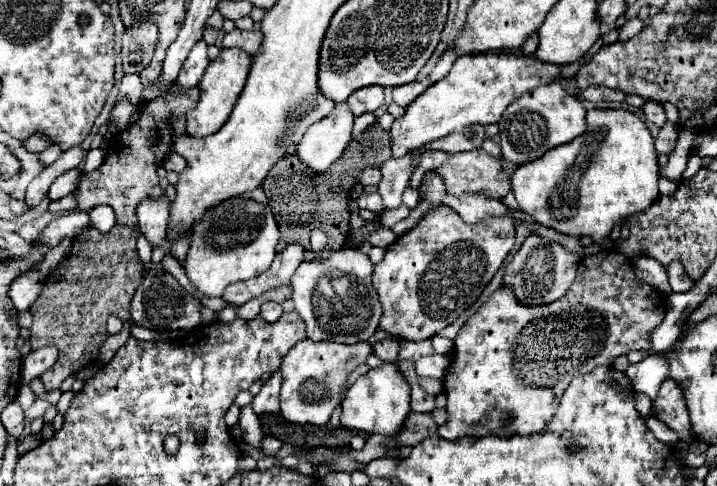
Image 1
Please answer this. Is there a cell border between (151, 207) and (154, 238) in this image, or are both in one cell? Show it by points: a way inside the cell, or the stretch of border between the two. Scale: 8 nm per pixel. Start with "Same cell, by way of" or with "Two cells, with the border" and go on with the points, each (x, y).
Same cell, by way of (150, 231)

